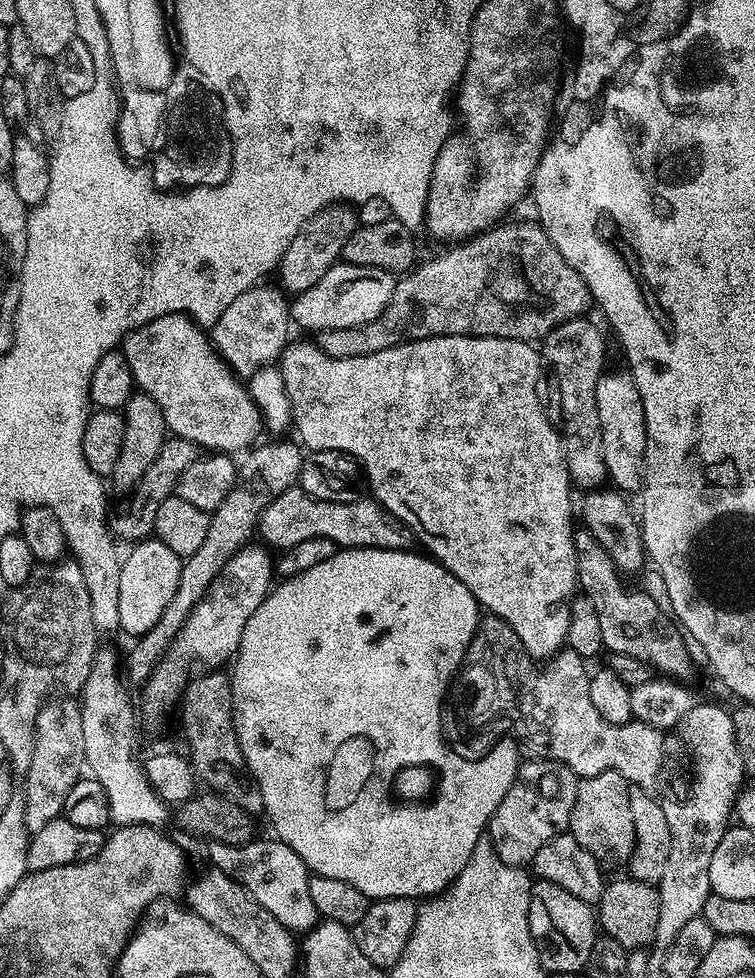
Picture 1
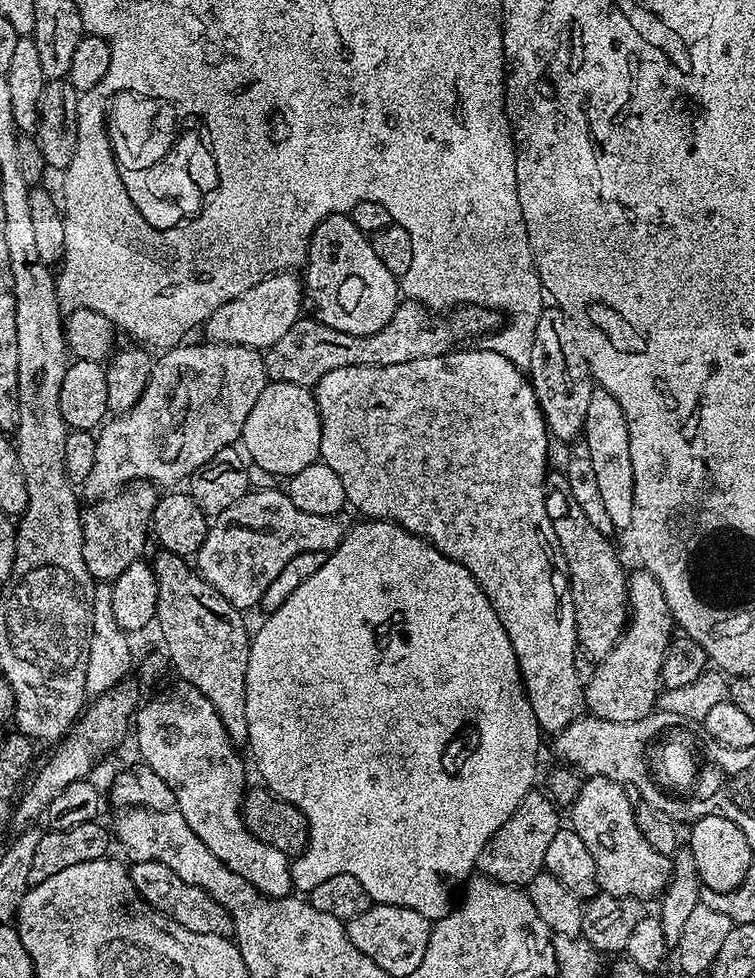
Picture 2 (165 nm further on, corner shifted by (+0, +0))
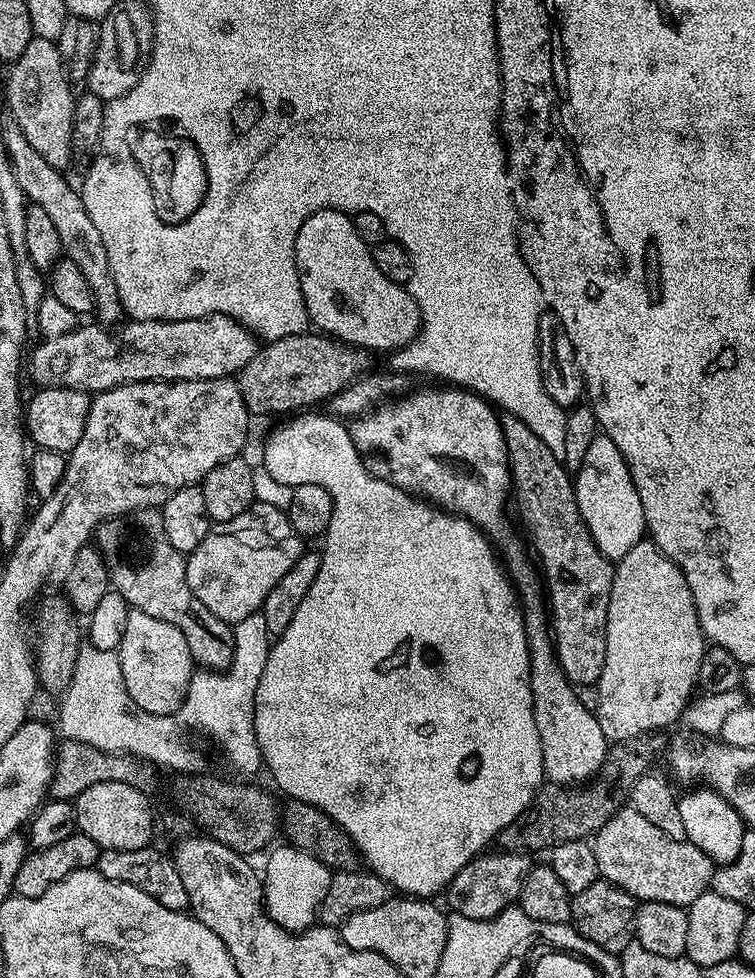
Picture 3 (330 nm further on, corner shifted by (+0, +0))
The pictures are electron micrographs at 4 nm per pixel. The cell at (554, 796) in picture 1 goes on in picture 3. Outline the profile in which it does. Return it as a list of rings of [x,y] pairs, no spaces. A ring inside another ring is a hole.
[[[495,851],[477,855],[472,863],[466,865],[449,882],[446,897],[448,896],[448,904],[455,915],[475,920],[489,920],[519,901],[520,891],[528,876],[529,857],[522,852]]]

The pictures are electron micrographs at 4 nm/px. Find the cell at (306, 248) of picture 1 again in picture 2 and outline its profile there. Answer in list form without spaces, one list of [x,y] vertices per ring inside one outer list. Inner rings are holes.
[[[295,271],[273,272],[262,282],[250,286],[246,294],[238,294],[238,298],[230,298],[230,302],[214,310],[214,314],[206,322],[207,339],[218,344],[237,344],[247,348],[267,350],[270,346],[274,346],[274,342],[278,342],[278,338],[282,338],[282,334],[286,334],[286,330],[290,330],[290,326],[294,326],[296,320],[301,319],[300,303],[303,305],[305,300],[304,285],[301,277]]]

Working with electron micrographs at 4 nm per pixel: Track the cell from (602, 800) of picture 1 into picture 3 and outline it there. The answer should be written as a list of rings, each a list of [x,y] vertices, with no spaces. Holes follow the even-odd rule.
[[[621,806],[607,822],[596,831],[590,840],[594,850],[594,858],[598,858],[598,870],[601,877],[609,884],[618,886],[623,892],[632,895],[637,902],[666,902],[682,909],[687,909],[704,892],[709,891],[712,886],[712,874],[714,865],[712,859],[698,846],[694,846],[688,839],[675,840],[667,834],[662,834],[658,826],[653,826],[638,810],[631,806]]]

